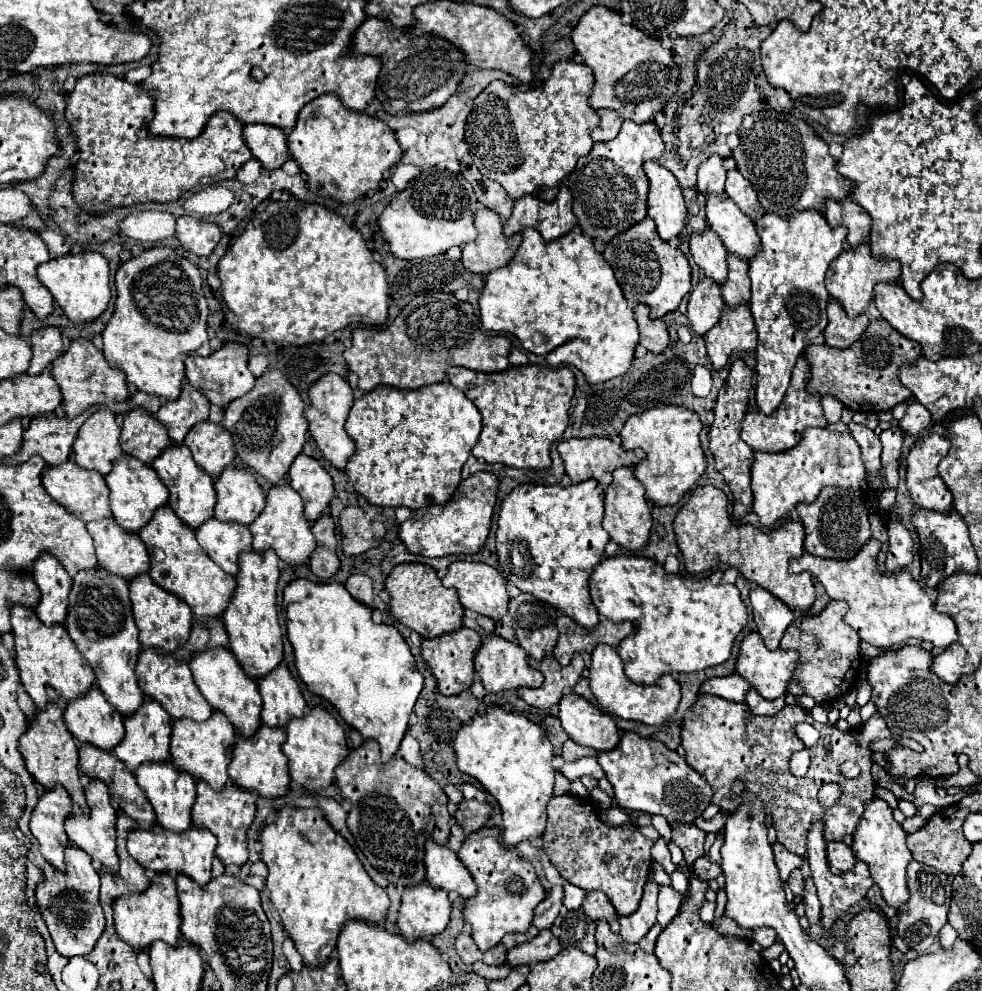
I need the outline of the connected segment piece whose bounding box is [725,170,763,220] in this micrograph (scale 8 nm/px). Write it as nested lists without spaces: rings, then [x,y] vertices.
[[[739,170],[727,172],[727,182],[725,182],[725,192],[727,196],[745,212],[751,220],[757,220],[763,214],[763,208],[757,200],[757,192],[753,186],[741,176]]]

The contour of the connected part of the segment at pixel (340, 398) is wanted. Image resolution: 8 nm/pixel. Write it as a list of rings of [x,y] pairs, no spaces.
[[[327,372],[317,382],[311,384],[309,400],[311,400],[311,406],[309,406],[309,410],[305,410],[305,418],[309,422],[309,432],[315,438],[317,446],[321,448],[325,460],[329,460],[337,470],[343,470],[347,464],[347,458],[355,452],[355,444],[351,442],[351,438],[347,436],[347,432],[343,428],[345,420],[349,416],[349,410],[353,406],[353,400],[355,400],[353,390],[345,378],[341,378],[335,372]]]

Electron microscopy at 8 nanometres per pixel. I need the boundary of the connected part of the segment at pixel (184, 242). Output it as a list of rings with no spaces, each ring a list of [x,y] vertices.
[[[181,216],[177,218],[175,236],[187,252],[197,256],[209,256],[221,240],[221,230],[217,224],[203,222],[193,216]]]

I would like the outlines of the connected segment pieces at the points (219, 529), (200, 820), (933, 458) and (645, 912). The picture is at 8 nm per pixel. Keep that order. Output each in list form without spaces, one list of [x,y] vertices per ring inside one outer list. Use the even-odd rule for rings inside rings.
[[[211,518],[195,534],[207,556],[231,576],[239,572],[239,554],[251,550],[251,532],[239,524],[223,524]]]
[[[201,780],[197,782],[197,800],[193,806],[193,826],[197,828],[207,828],[209,832],[213,832],[213,836],[217,838],[217,858],[229,866],[243,866],[249,858],[247,854],[247,830],[255,820],[255,802],[257,796],[249,790],[241,790],[237,786],[227,786],[223,792],[215,792],[211,788],[207,788],[207,784],[203,784]]]
[[[935,432],[921,436],[915,442],[915,446],[909,450],[909,454],[907,454],[907,490],[919,508],[937,510],[937,512],[953,510],[953,496],[937,474],[937,464],[947,456],[947,452],[949,452],[949,440]]]
[[[649,880],[645,884],[645,892],[643,892],[639,908],[629,916],[619,918],[619,924],[621,924],[619,934],[623,936],[623,940],[631,944],[639,942],[649,932],[649,928],[657,922],[655,918],[657,916],[657,890],[659,890],[657,882]]]

